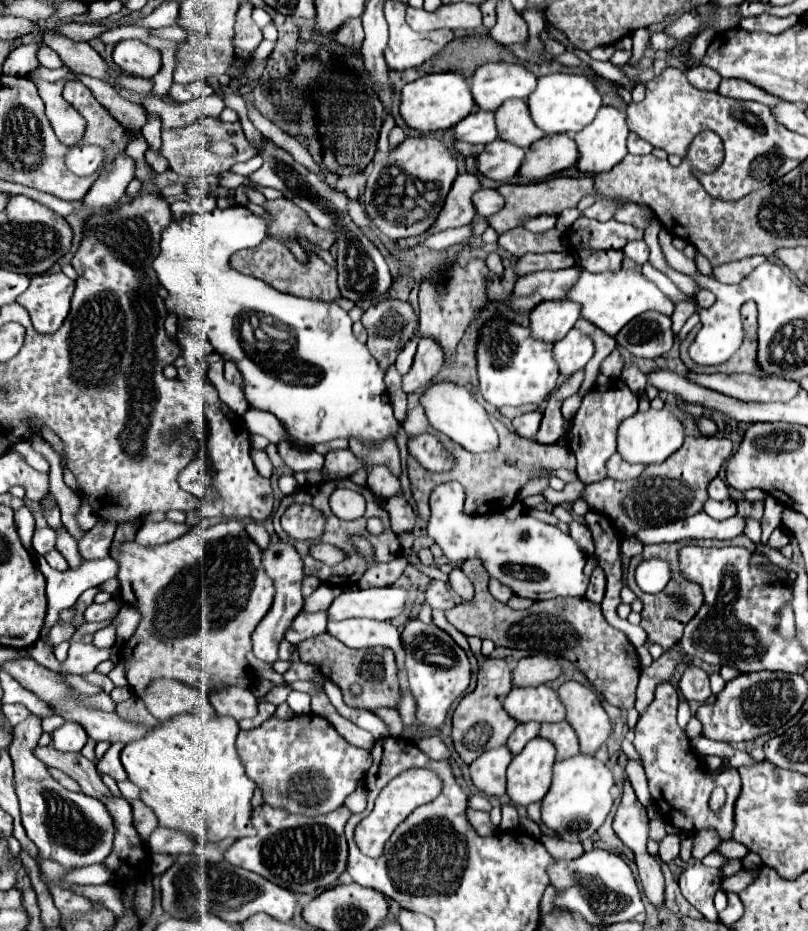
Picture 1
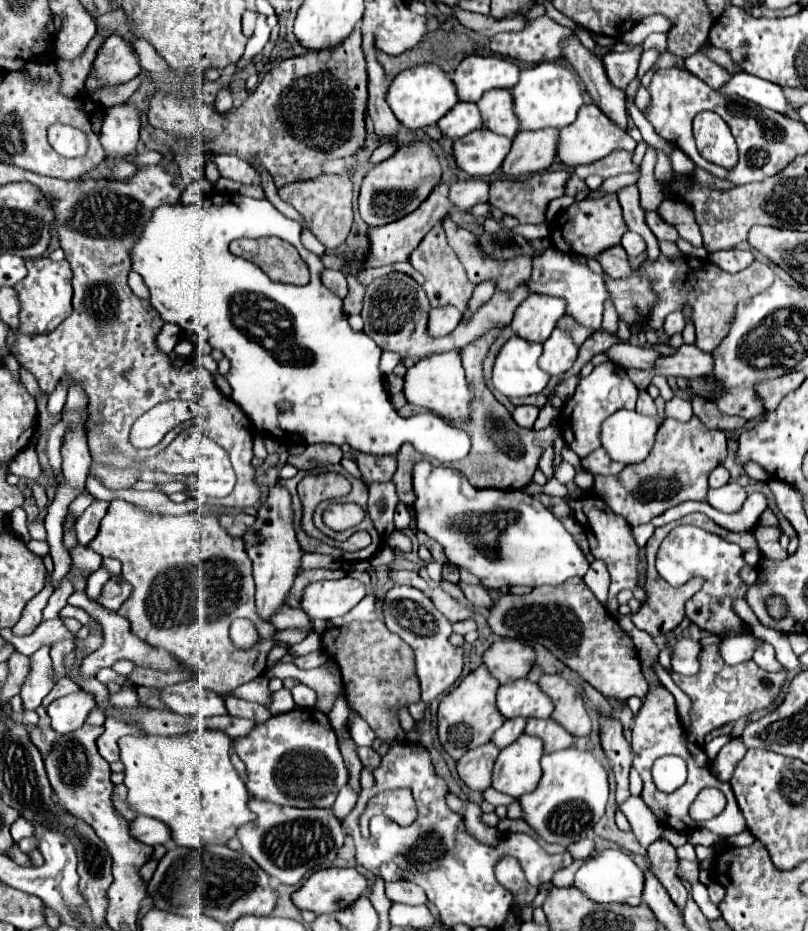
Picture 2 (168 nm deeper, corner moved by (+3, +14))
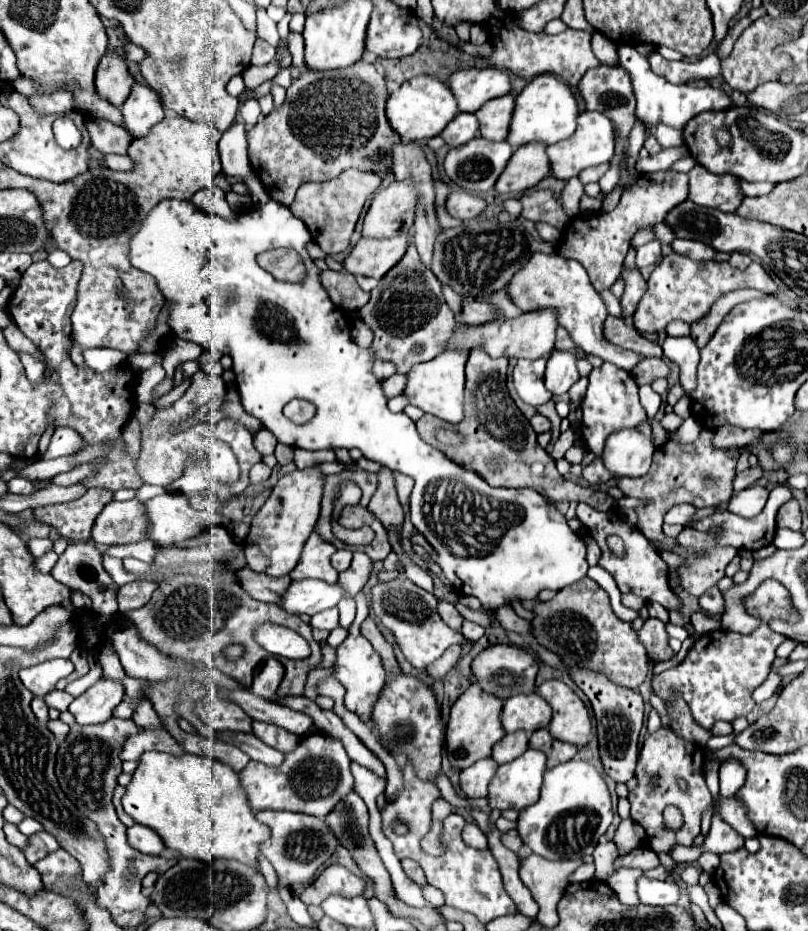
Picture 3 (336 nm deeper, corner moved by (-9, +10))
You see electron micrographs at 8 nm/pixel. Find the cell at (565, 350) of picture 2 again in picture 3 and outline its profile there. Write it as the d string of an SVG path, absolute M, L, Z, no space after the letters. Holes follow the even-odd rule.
M554 350L548 358L546 364L546 388L554 394L554 396L562 396L570 390L570 386L580 378L578 368L576 368L576 360L578 356L572 352L562 352L562 350Z

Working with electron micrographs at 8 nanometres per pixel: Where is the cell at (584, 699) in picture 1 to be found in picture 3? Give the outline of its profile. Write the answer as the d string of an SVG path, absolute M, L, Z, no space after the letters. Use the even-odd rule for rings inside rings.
M546 680L538 686L538 694L552 706L550 734L558 740L586 746L592 734L590 714L584 702L560 680Z

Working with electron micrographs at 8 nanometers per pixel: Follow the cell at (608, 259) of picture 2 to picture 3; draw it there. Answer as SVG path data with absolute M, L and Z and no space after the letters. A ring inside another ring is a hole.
M624 268L620 278L624 280L624 294L620 298L620 304L622 304L624 316L632 316L636 310L636 304L646 292L646 280L642 278L638 268Z

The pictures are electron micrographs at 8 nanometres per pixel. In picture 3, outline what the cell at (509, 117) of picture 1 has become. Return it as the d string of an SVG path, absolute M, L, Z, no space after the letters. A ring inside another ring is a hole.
M502 96L486 102L482 110L476 112L480 122L480 136L488 140L504 140L510 132L510 118L514 112L514 96Z

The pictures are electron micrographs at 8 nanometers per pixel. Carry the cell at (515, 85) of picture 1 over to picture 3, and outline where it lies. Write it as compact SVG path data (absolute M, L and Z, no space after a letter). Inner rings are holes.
M496 66L454 72L448 86L456 96L460 112L472 114L480 110L488 100L512 92L510 72Z

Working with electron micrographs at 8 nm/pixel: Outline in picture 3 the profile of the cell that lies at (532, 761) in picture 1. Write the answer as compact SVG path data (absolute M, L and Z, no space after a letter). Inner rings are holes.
M528 748L516 760L502 764L490 782L490 808L522 810L540 798L546 754Z

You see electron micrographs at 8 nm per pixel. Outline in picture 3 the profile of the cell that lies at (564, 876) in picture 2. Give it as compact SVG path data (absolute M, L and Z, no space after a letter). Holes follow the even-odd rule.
M640 846L626 856L619 856L614 862L615 869L619 867L639 868L648 871L660 864L657 854L648 847Z

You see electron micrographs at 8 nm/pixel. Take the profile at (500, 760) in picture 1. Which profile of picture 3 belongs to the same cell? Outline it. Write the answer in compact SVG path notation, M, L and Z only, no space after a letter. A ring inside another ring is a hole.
M492 756L478 760L470 768L464 768L460 772L460 788L462 788L462 792L466 792L466 796L470 796L470 798L488 796L488 784L494 778L496 770L498 770L498 762L494 762Z

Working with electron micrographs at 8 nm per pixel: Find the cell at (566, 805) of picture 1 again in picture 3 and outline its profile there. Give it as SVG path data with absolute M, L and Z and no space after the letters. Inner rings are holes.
M568 760L544 774L540 800L520 810L518 832L522 842L548 860L578 860L590 856L598 838L612 824L612 796L604 776L586 760Z

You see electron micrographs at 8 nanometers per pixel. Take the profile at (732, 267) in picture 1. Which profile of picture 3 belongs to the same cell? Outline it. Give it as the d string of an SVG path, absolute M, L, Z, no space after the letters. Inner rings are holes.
M732 252L728 262L730 262L730 266L732 266L732 268L738 268L738 270L746 270L746 268L750 266L752 258L750 258L746 252Z

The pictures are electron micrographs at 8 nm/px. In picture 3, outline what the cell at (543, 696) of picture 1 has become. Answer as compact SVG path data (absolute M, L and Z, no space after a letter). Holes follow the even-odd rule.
M536 692L518 694L504 702L502 726L506 732L516 732L516 730L534 732L546 728L550 720L552 720L550 704Z

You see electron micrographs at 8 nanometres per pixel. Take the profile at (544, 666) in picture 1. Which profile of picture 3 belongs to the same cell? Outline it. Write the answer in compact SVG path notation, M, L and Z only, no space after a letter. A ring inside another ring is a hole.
M496 644L496 646L488 646L484 652L480 652L474 662L472 662L472 672L478 680L478 684L488 692L494 694L498 698L510 698L516 694L528 694L532 692L534 686L534 678L538 672L538 662L534 658L534 654L530 654L524 648L512 646L512 644Z

